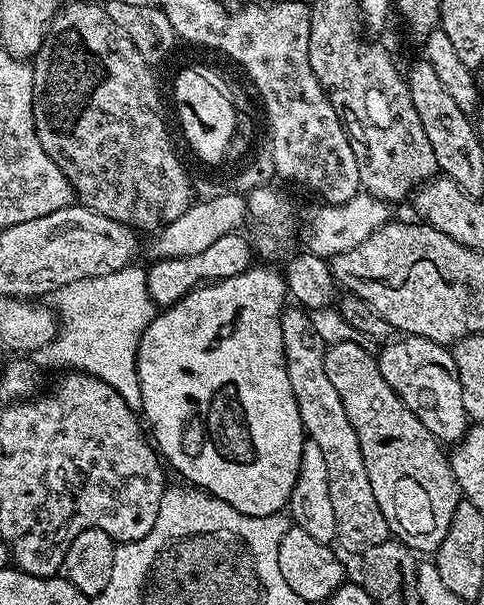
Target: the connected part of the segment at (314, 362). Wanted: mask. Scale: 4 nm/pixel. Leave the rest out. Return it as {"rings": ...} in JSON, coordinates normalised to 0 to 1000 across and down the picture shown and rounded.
{"rings":[[[585,511],[579,529],[595,635],[603,635],[634,726],[661,739],[661,747],[669,747],[669,762],[678,765],[678,813],[686,820],[686,846],[694,846],[696,901],[746,912],[808,888],[802,860],[793,860],[793,846],[785,846],[785,833],[777,833],[777,820],[769,820],[769,793],[760,793],[760,774],[752,774],[752,760],[744,754],[736,711],[719,696],[694,641],[686,641],[678,628],[678,615],[669,615],[665,592],[674,587],[676,569],[665,565],[647,540],[643,521],[630,511],[599,511]]]}

